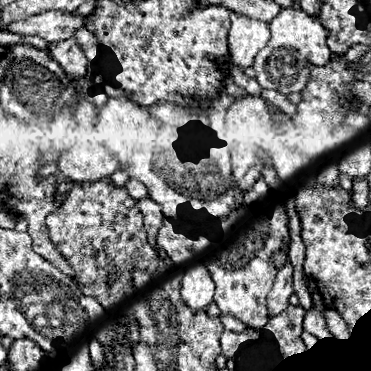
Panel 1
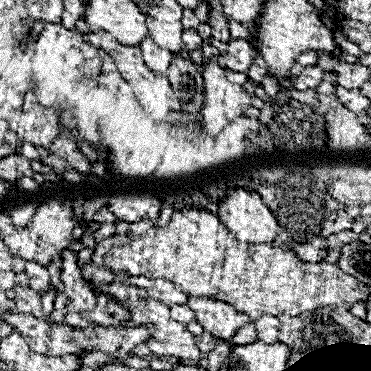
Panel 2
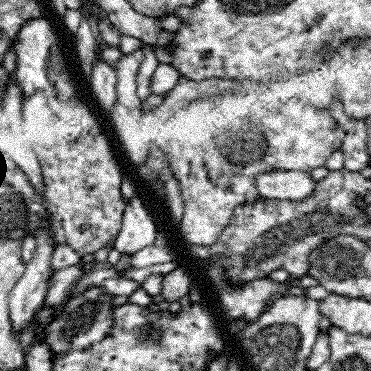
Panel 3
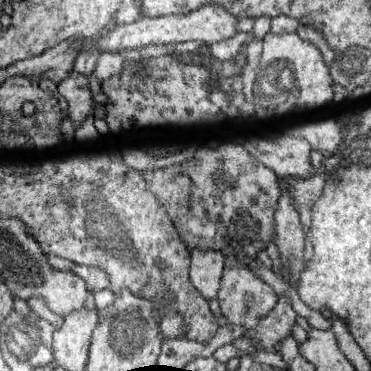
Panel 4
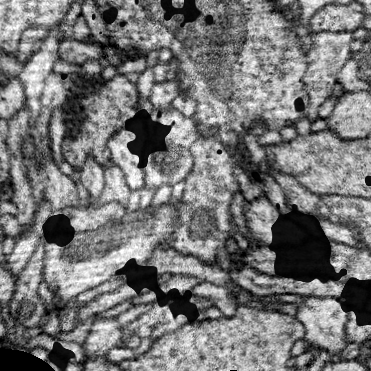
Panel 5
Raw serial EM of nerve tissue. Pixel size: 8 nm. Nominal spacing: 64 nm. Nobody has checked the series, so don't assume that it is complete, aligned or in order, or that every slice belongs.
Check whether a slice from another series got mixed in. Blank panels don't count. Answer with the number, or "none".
2

